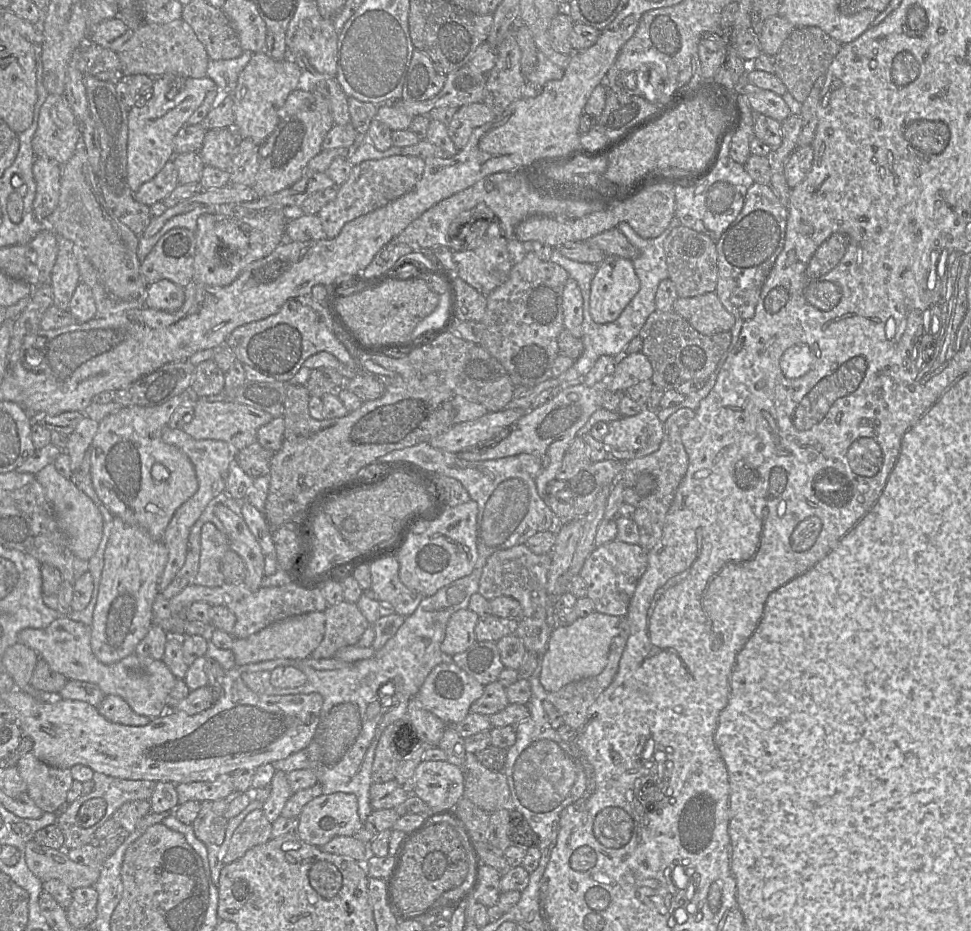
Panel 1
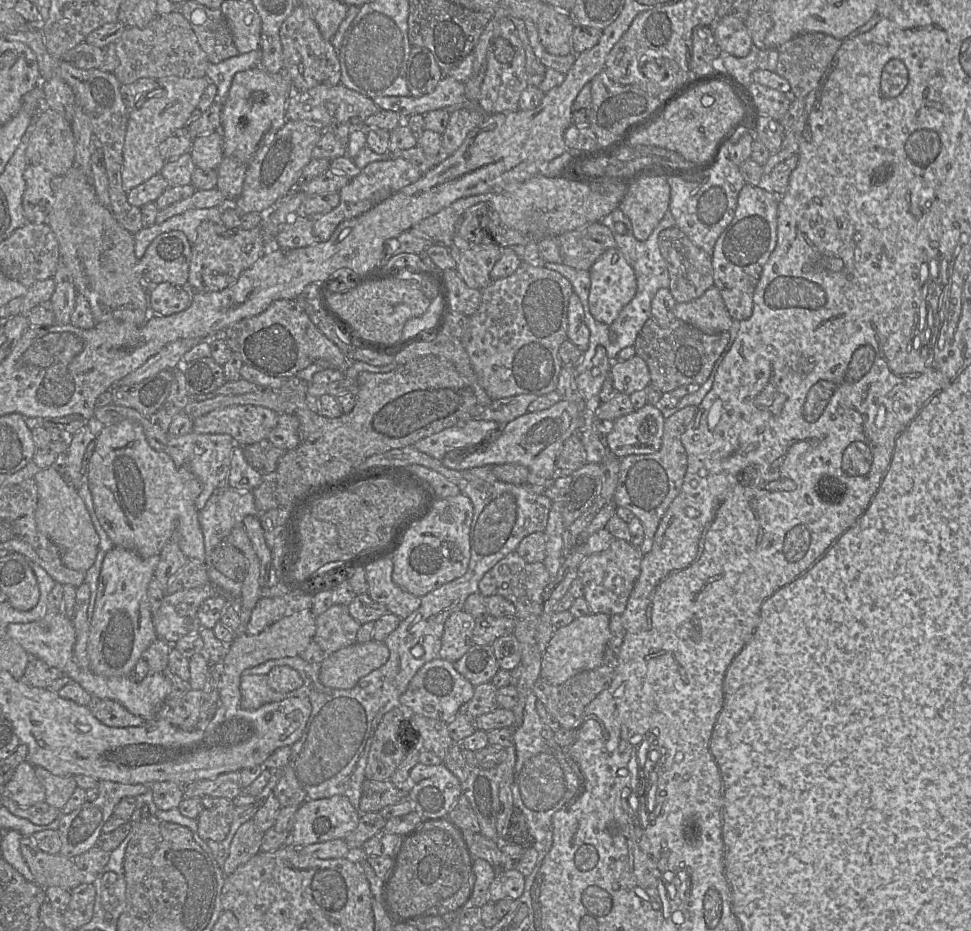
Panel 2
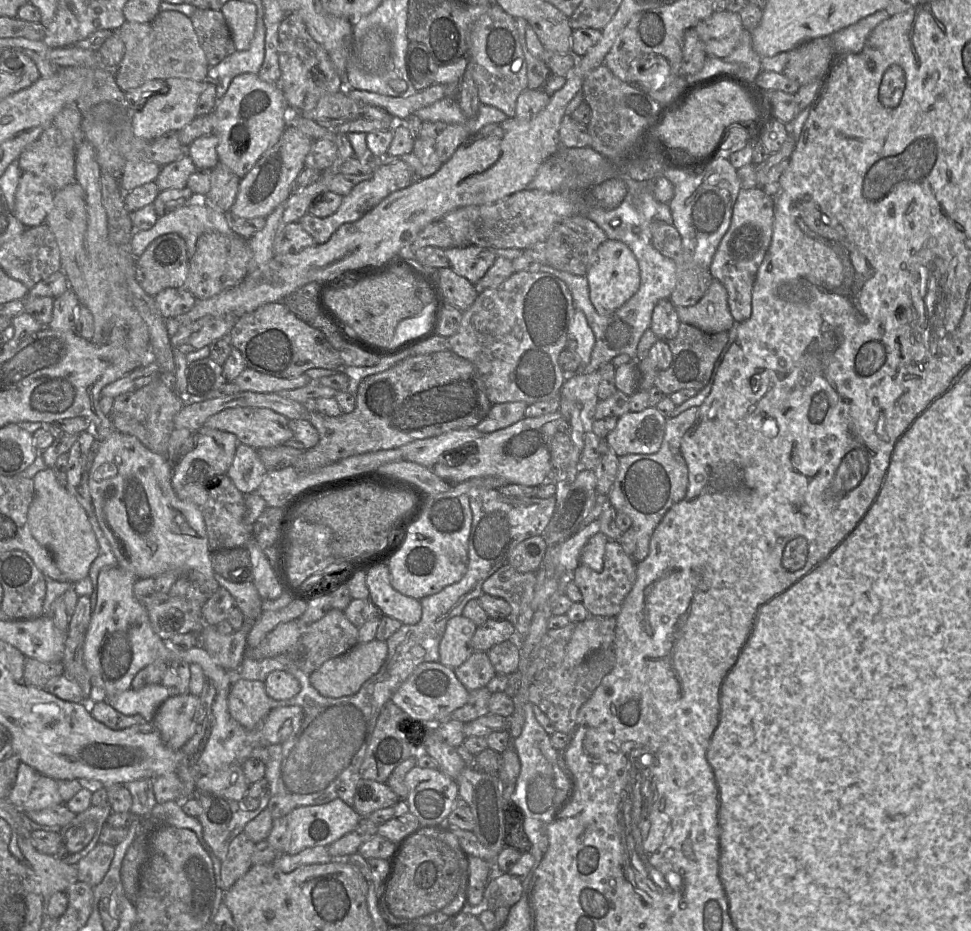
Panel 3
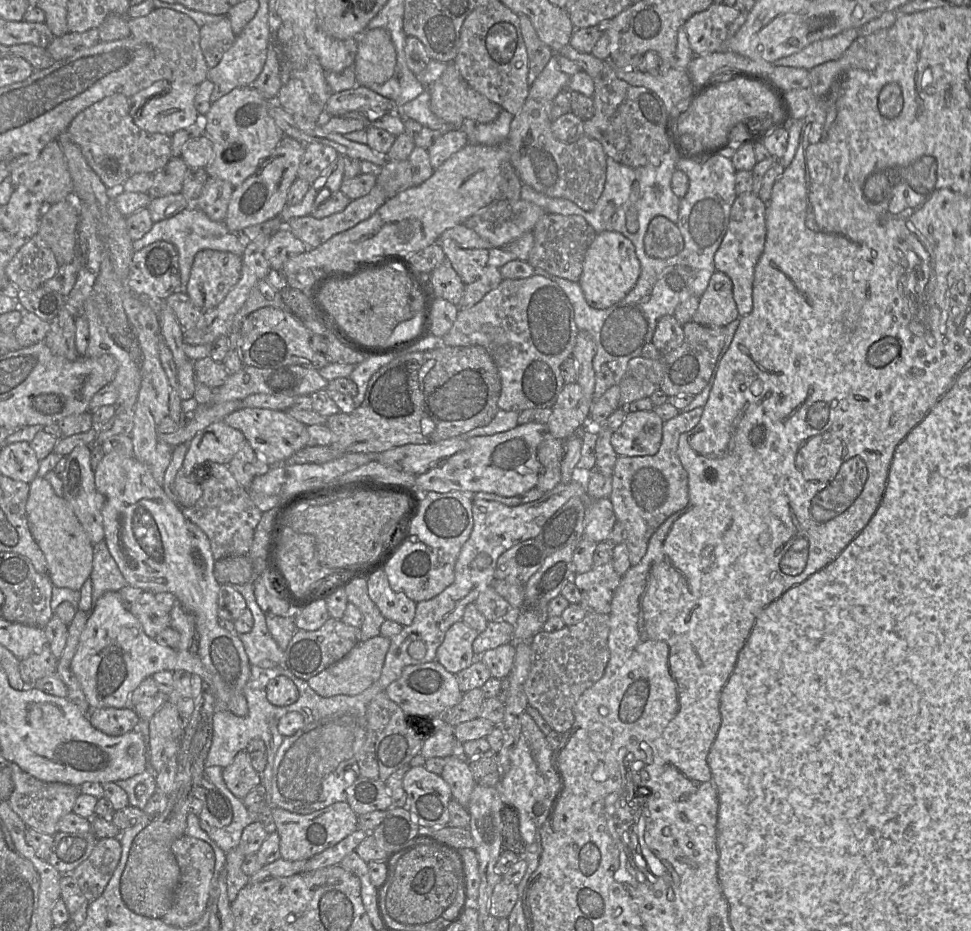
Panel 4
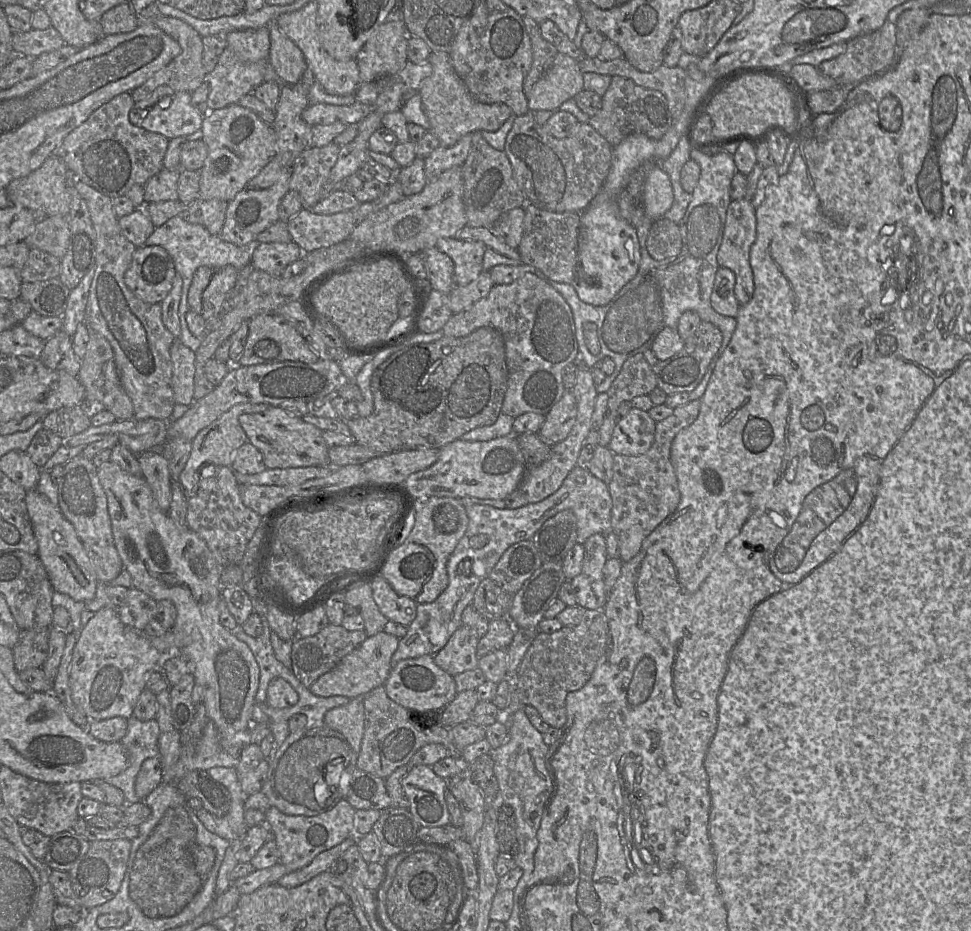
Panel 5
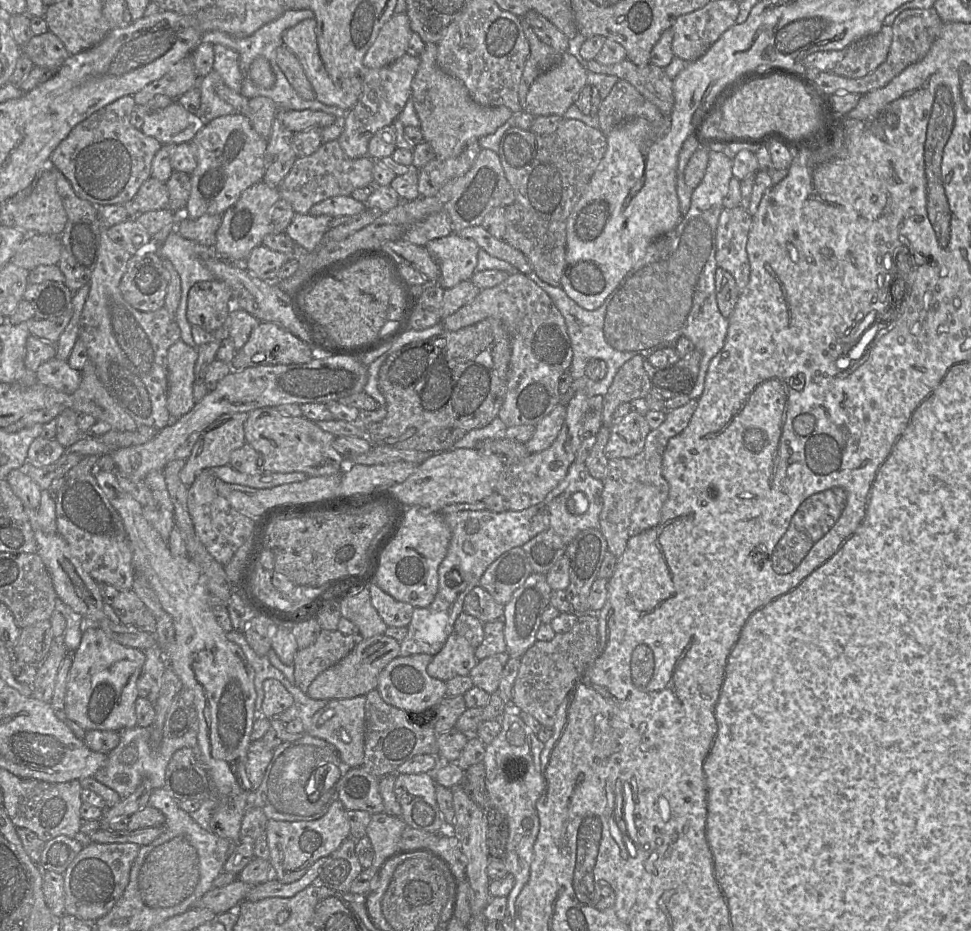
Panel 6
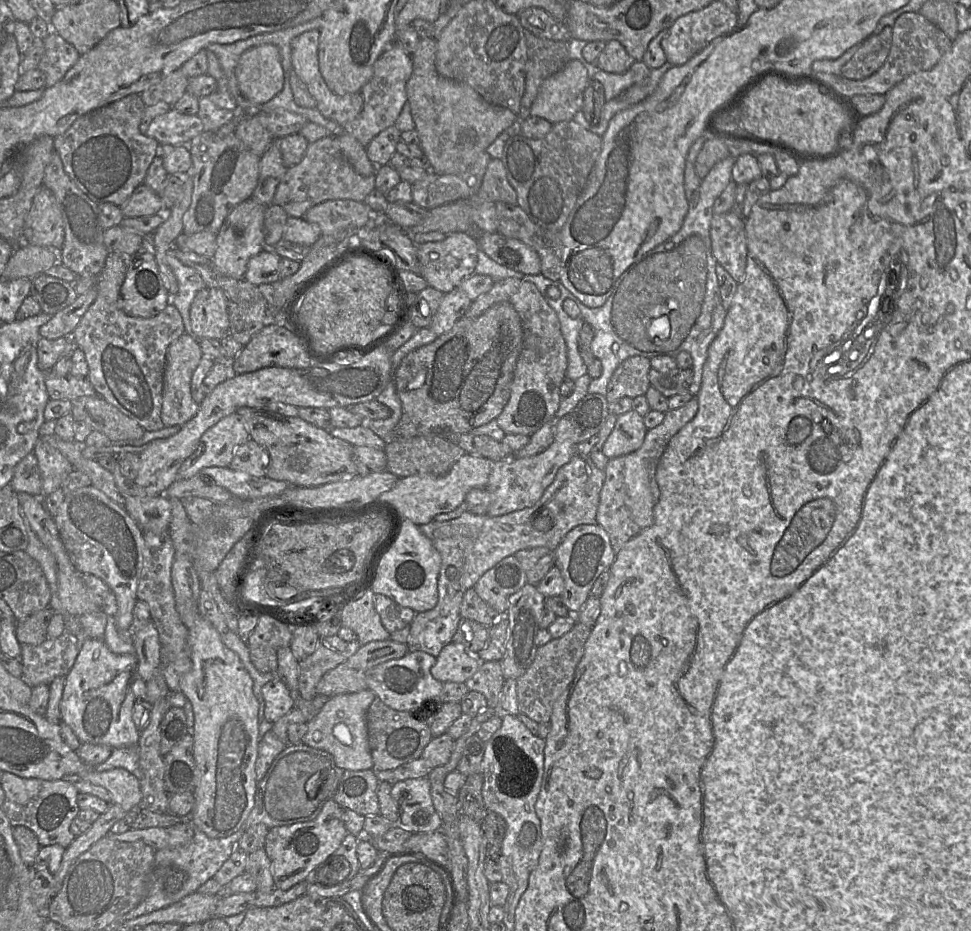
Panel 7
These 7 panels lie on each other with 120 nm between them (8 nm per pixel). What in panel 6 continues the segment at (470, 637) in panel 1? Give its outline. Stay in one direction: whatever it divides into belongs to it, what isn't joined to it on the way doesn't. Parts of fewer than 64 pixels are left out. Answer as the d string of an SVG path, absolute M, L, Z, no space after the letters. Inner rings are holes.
M453 632L447 638L442 649L433 656L427 666L427 672L431 677L446 682L455 676L469 676L477 663L475 648L472 647L465 637Z

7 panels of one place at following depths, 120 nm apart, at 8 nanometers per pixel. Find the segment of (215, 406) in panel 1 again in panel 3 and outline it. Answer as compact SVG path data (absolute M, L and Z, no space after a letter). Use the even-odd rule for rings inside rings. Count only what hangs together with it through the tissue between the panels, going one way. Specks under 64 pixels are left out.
M260 407L225 409L208 418L204 427L232 433L238 438L240 444L245 444L254 449L281 446L293 437L289 427L289 419L270 409Z

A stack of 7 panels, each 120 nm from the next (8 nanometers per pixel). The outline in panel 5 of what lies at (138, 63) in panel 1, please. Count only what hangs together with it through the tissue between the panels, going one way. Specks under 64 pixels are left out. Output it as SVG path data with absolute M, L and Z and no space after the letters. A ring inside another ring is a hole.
M159 14L152 20L145 21L152 21L163 32L176 40L180 45L181 52L178 56L173 58L166 66L155 72L141 86L131 91L134 102L139 102L147 98L153 93L153 91L157 87L161 85L169 86L175 92L186 91L192 93L203 82L205 82L206 71L203 66L202 37L191 26L178 18L163 16Z

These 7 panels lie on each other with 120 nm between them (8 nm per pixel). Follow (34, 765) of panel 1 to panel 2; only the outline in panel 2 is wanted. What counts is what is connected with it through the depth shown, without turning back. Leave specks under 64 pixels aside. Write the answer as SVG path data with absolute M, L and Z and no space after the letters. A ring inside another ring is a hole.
M35 766L34 771L44 787L45 802L61 811L78 786L74 776L56 776L40 766Z

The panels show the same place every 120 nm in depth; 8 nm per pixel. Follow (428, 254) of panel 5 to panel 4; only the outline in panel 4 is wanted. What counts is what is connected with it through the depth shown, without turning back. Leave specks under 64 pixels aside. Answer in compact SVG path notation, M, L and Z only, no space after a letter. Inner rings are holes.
M447 258L431 272L431 282L434 295L455 305L459 304L465 284Z

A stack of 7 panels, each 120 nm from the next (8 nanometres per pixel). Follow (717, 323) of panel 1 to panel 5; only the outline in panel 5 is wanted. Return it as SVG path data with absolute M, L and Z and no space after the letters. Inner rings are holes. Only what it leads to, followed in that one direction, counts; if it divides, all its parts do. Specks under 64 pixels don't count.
M719 267L711 294L711 306L719 314L736 318L739 310L739 303L735 292L735 275L724 267Z

